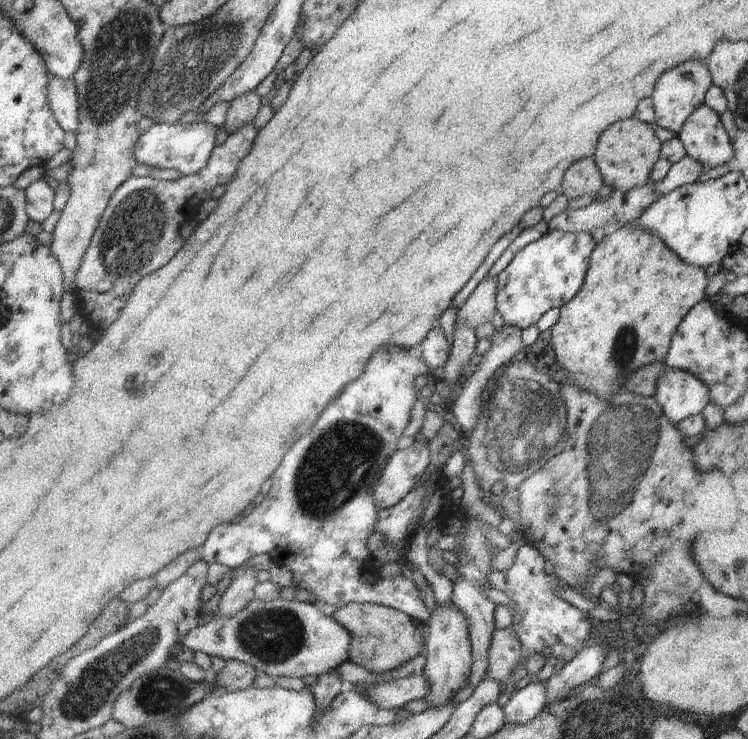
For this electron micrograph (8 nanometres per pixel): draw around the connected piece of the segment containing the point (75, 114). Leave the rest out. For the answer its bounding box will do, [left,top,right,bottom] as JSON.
[48,72,80,136]

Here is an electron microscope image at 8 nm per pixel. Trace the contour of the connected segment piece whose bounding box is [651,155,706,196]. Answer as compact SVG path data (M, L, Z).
M685 155L679 162L670 165L670 169L662 181L651 182L651 184L656 193L661 196L671 192L674 188L694 183L705 170L700 162Z

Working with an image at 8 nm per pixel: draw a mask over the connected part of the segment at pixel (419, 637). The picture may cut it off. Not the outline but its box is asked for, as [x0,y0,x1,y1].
[332,603,427,673]

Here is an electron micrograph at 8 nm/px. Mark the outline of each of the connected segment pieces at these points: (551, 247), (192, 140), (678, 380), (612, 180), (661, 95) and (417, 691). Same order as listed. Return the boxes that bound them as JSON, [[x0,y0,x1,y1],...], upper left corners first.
[[497,231,597,330],[136,121,219,176],[653,366,710,423],[594,116,659,190],[650,61,711,134],[361,674,430,709]]

